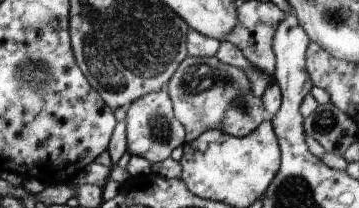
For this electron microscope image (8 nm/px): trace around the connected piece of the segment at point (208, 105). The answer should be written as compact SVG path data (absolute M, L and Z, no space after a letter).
M189 56L189 58L185 58L168 86L176 118L184 125L188 142L199 138L208 130L221 129L225 112L229 110L231 102L243 92L252 92L247 74L235 66L221 62L217 56L211 58Z

